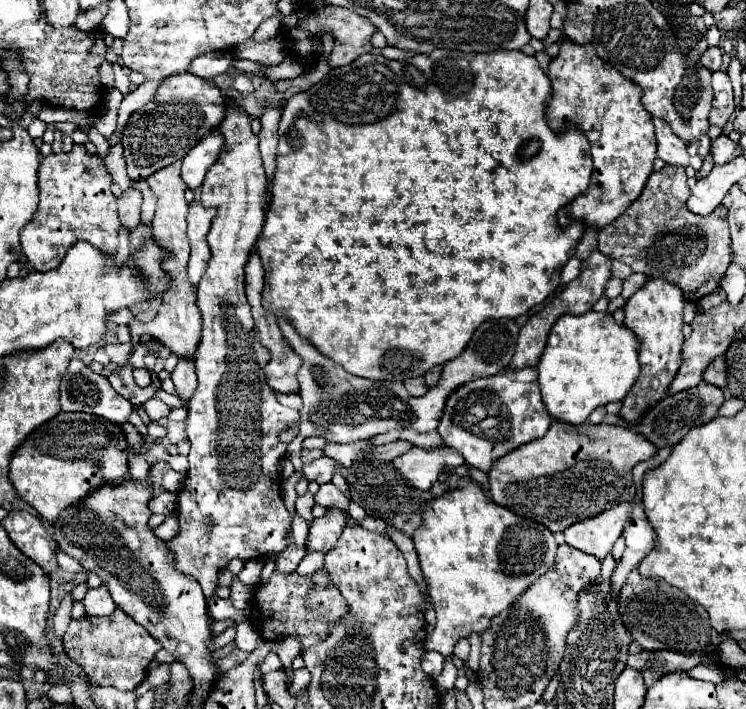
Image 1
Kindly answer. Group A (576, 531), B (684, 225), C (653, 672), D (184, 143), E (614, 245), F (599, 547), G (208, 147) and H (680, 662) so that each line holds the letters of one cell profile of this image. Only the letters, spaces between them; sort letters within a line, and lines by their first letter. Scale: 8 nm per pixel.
A F
B E
C H
D
G

